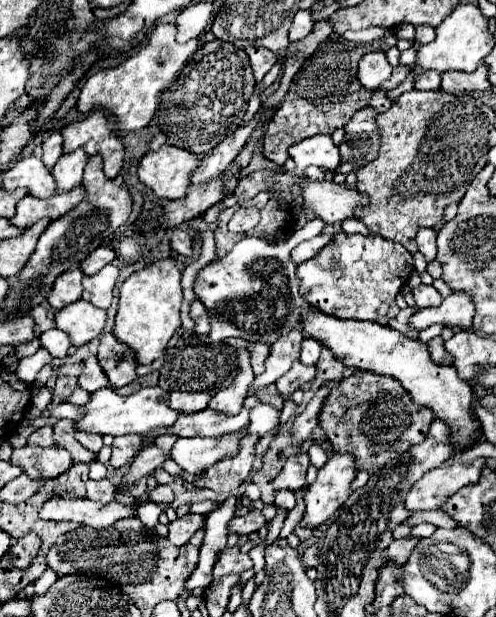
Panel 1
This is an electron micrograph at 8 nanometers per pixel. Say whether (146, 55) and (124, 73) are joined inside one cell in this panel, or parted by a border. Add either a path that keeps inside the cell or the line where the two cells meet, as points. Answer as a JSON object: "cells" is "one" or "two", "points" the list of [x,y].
{"cells":"one","points":[[140,72]]}

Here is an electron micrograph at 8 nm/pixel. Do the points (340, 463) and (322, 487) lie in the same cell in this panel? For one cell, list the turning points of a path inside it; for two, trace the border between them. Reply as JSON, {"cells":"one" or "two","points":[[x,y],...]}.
{"cells":"one","points":[[331,493]]}

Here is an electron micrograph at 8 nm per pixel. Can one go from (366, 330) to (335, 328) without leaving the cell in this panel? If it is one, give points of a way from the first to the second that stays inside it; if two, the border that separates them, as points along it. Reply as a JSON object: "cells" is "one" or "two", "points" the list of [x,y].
{"cells":"one","points":[[351,327]]}

